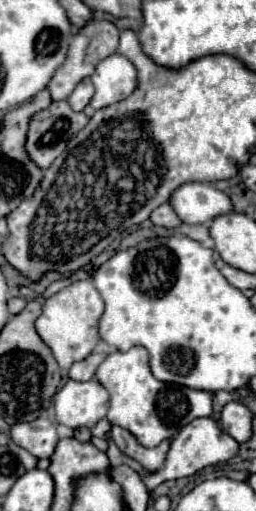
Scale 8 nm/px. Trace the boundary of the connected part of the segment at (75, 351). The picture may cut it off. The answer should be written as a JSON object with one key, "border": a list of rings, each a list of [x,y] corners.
{"border":[[[91,280],[73,282],[45,300],[41,316],[35,320],[35,328],[41,340],[53,350],[53,356],[63,370],[69,370],[73,362],[87,358],[97,346],[99,342],[97,320],[101,318],[103,308],[105,304]]]}

